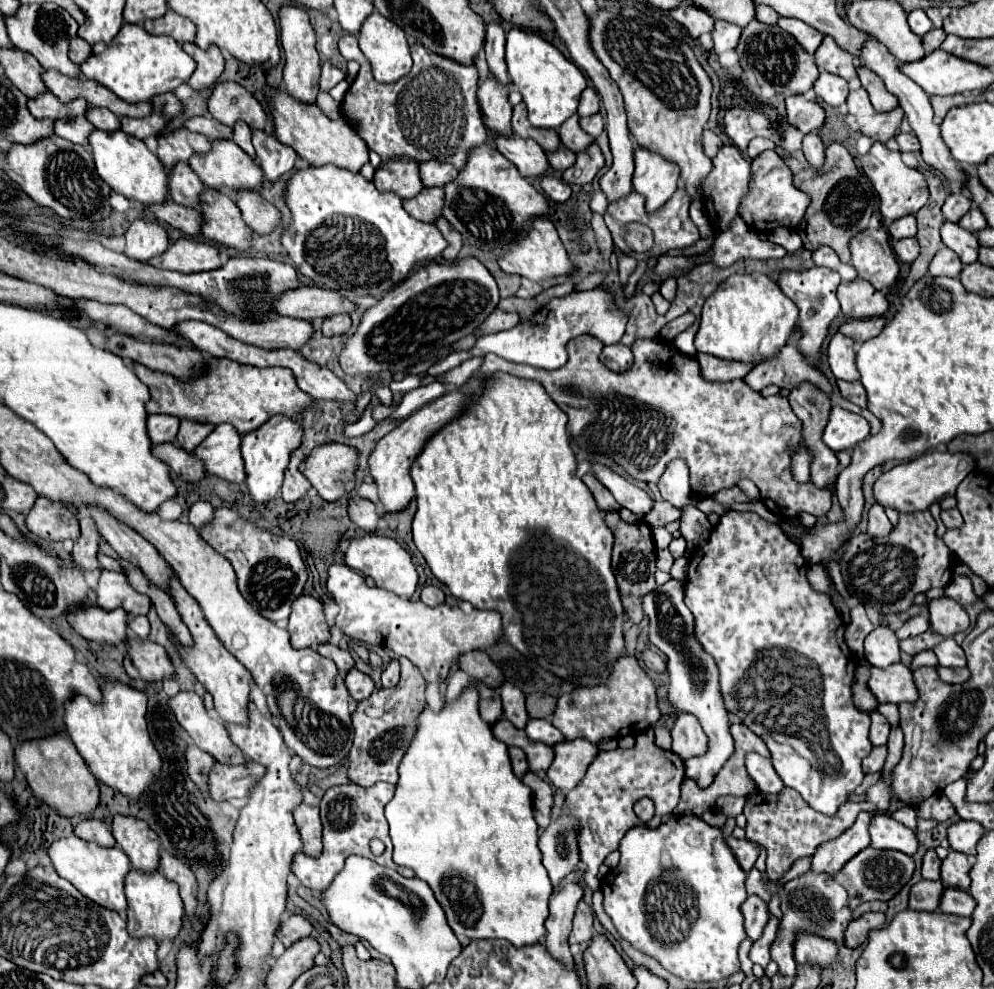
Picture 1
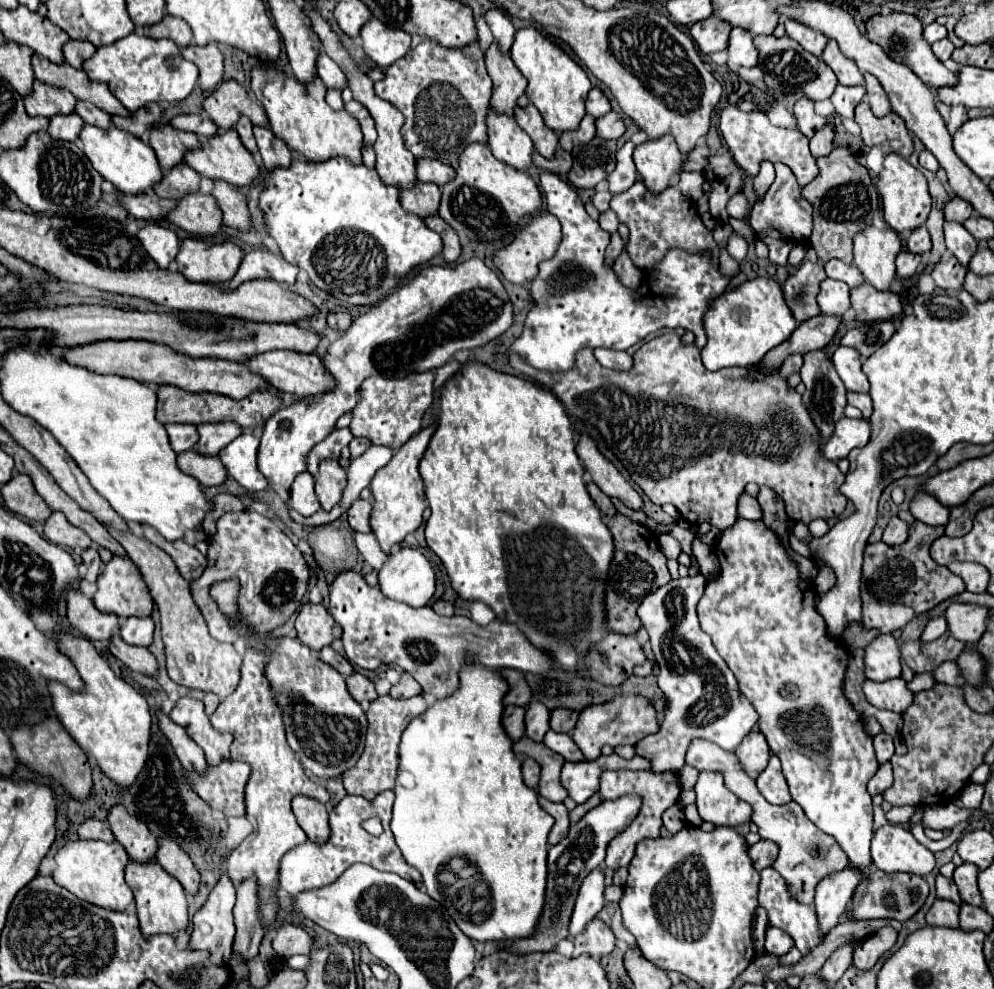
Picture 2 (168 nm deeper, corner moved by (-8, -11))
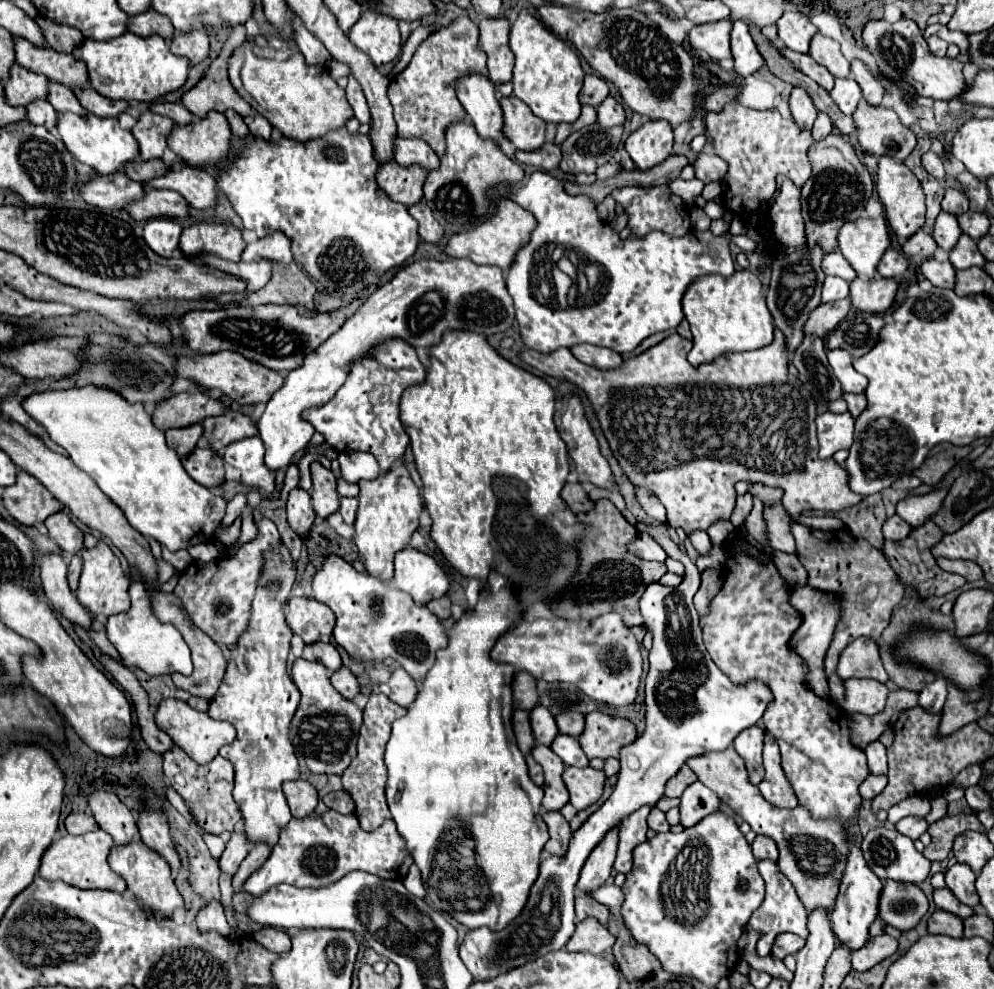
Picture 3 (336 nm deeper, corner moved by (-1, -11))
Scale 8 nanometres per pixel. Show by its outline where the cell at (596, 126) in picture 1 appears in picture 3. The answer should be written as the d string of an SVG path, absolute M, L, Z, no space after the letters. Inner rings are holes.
M608 96L596 110L598 110L598 124L600 126L614 128L614 126L624 124L624 108L612 96Z

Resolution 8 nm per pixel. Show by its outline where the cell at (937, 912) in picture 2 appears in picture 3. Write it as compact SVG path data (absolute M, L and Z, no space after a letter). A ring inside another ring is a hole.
M934 910L934 914L928 918L928 932L962 938L962 918L954 916L946 910Z

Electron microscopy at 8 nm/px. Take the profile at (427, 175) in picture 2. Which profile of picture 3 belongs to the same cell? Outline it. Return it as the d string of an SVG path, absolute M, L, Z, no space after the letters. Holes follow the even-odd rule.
M396 138L394 146L396 146L394 160L400 166L418 164L418 166L422 166L428 172L438 168L440 158L434 154L434 150L426 142L418 140L418 138Z

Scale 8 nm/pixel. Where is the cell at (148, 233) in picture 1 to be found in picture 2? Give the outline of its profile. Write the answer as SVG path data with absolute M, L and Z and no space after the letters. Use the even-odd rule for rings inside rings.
M155 222L147 224L145 228L139 230L137 238L141 240L141 244L149 252L149 256L153 256L153 260L161 268L169 268L169 264L175 260L175 256L179 252L177 234L161 224L155 224Z

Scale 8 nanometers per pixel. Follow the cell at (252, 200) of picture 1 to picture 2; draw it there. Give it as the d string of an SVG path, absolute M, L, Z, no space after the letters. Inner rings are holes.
M215 180L211 196L217 200L217 206L223 214L225 226L233 226L239 230L251 228L251 218L249 218L245 196L235 186L221 182L221 180Z

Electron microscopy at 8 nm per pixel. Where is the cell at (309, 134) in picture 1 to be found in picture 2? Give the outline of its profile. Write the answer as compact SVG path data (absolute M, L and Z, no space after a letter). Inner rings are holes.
M253 66L251 70L251 92L263 104L271 130L291 150L299 152L309 162L321 162L329 156L345 156L351 162L361 162L363 134L359 122L349 112L335 112L325 102L325 84L321 78L313 78L303 84L297 78L281 72L269 72L269 68Z

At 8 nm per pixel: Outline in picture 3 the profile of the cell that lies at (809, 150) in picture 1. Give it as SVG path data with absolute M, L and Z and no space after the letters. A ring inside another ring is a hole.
M818 114L818 118L816 118L816 122L814 122L814 128L812 128L812 138L816 140L816 142L820 142L822 138L826 138L828 134L832 132L832 120L826 116L826 114Z

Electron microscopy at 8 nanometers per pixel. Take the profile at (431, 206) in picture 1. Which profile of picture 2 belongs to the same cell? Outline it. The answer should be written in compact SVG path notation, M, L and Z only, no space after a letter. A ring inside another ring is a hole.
M415 182L411 188L399 188L399 202L407 212L425 218L429 214L437 214L437 206L441 202L441 190L437 184Z

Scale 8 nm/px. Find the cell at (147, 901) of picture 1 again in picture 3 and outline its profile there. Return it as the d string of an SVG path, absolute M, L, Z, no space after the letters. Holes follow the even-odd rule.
M130 842L126 846L114 846L110 856L108 856L110 868L120 874L126 884L128 890L136 896L136 900L150 910L150 914L154 914L154 918L170 918L174 914L176 908L180 908L184 904L180 892L174 886L172 874L170 874L170 866L166 864L166 860L162 856L158 856L154 850L150 850L144 842Z

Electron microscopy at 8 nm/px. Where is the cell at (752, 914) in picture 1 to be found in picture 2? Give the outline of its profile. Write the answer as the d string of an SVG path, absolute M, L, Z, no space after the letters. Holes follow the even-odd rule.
M769 928L767 930L767 934L765 934L765 950L769 954L783 956L783 954L789 952L791 946L795 946L795 942L787 932L783 932L779 928Z

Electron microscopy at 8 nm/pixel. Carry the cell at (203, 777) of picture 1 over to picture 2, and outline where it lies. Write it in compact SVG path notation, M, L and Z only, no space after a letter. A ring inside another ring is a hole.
M161 710L157 712L157 720L159 720L159 730L161 734L171 742L179 762L183 764L185 770L197 770L197 772L205 772L207 770L207 762L205 756L201 752L201 748L187 736L187 732L177 726L167 714L163 714Z

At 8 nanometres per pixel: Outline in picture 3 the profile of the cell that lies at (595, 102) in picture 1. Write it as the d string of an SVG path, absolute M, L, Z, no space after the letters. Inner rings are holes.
M588 74L584 78L584 86L580 90L580 104L582 106L600 106L608 96L608 84L604 78L596 74Z

